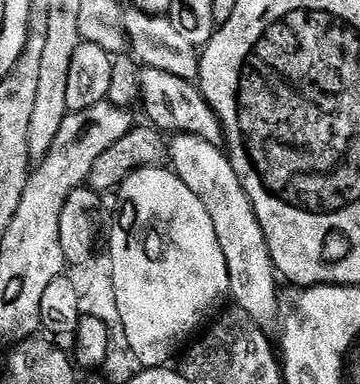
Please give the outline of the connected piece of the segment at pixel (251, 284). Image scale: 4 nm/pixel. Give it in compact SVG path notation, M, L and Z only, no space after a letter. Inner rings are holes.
M174 134L168 142L168 162L178 178L200 196L200 204L212 216L212 228L216 228L216 240L220 240L220 252L224 252L228 264L229 297L234 298L233 305L248 312L259 326L269 327L269 322L271 325L278 316L279 279L247 187L240 184L227 151L191 134Z

